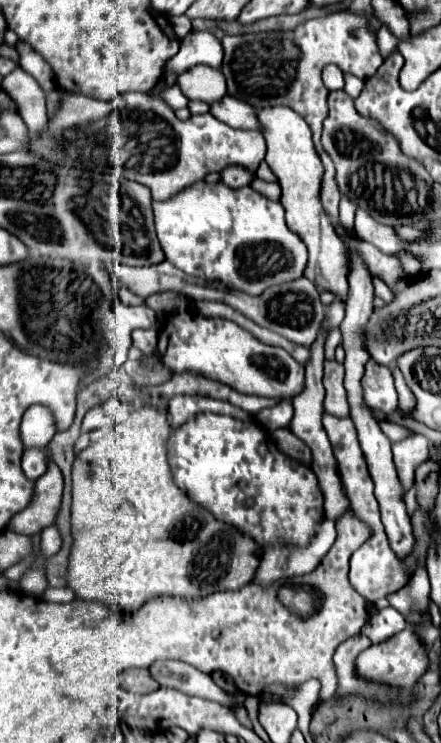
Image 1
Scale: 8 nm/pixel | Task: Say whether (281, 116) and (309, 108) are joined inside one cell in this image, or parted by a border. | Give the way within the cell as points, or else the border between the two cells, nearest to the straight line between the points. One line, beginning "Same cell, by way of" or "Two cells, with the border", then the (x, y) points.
Two cells, with the border (255, 109), (259, 107), (287, 106), (304, 118), (312, 131), (316, 152), (324, 165), (322, 188)

